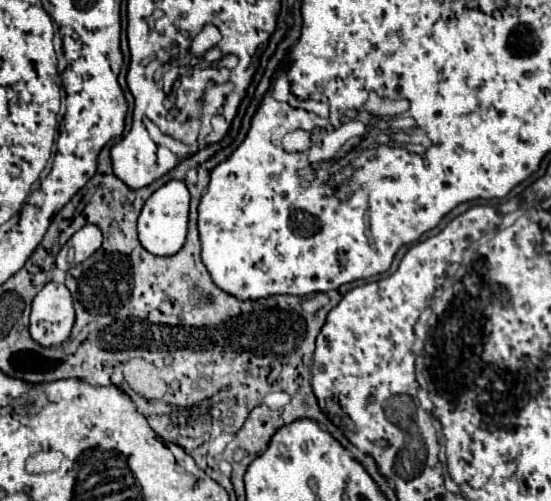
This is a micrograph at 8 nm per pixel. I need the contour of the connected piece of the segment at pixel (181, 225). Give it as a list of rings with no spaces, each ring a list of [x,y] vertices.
[[[172,181],[160,187],[146,201],[138,217],[138,237],[142,247],[156,257],[176,255],[184,247],[186,235],[188,235],[188,205],[190,205],[190,193],[182,181]]]

